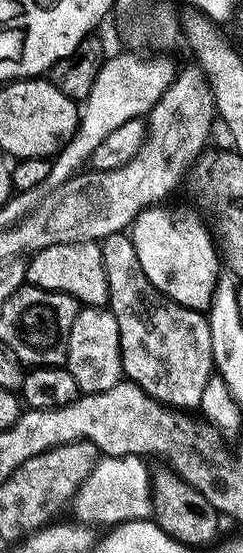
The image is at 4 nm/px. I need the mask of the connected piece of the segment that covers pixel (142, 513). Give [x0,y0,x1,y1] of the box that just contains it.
[72,455,152,527]

